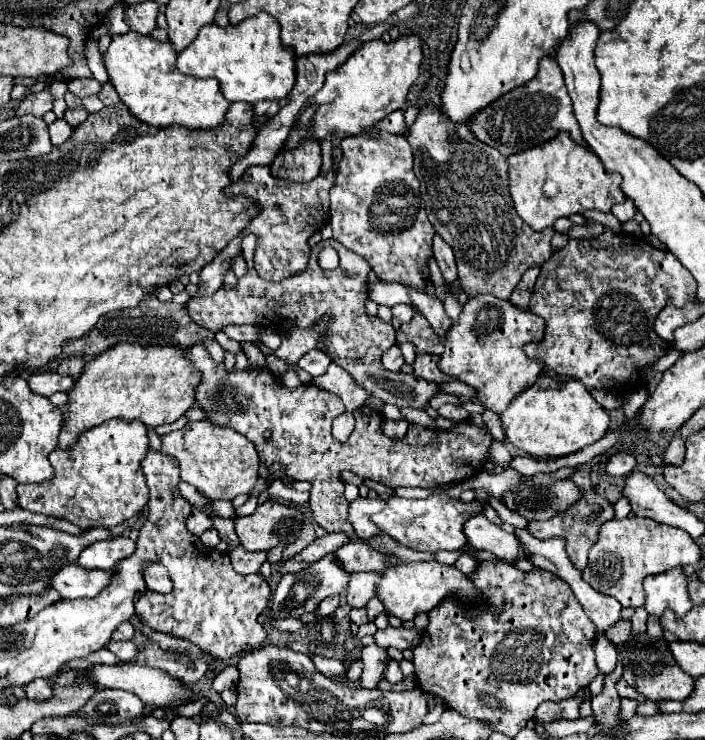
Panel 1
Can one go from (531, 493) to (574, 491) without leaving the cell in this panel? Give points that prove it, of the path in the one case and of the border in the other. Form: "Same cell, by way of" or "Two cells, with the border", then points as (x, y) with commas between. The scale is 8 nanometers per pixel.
Same cell, by way of (556, 502)

